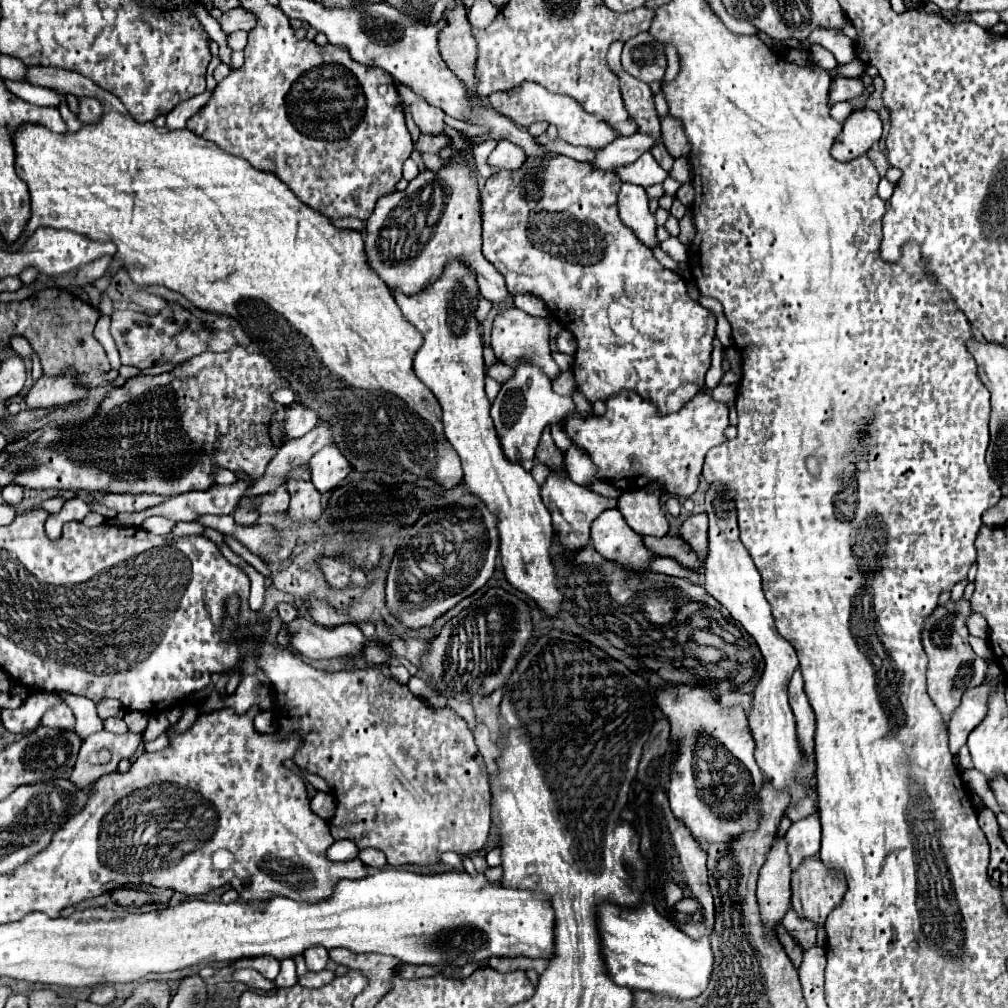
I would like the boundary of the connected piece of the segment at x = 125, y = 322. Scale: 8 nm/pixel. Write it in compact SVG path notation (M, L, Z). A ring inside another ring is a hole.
M168 302L168 306L158 316L146 316L132 310L114 310L112 312L110 334L120 350L122 364L136 366L136 368L150 368L152 364L164 362L186 362L192 356L206 352L208 344L208 328L194 318L188 310L178 306L176 302Z

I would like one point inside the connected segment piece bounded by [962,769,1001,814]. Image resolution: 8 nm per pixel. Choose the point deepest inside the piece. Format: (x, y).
(974, 780)

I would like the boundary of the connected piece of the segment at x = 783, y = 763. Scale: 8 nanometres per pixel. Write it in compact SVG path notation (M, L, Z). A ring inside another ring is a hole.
M710 484L706 492L706 514L710 518L708 530L708 556L704 560L704 580L706 590L712 594L724 608L730 610L732 618L742 624L742 628L756 640L760 652L764 656L764 672L760 682L754 688L754 698L750 706L750 732L754 738L754 756L762 770L762 774L774 784L778 790L788 790L790 798L806 798L808 792L796 780L796 770L802 760L802 750L796 738L796 722L794 714L788 704L788 682L794 670L798 668L798 656L794 646L784 640L776 626L770 612L770 604L764 598L760 574L744 548L738 536L738 522L734 510L734 490L722 488L722 484Z

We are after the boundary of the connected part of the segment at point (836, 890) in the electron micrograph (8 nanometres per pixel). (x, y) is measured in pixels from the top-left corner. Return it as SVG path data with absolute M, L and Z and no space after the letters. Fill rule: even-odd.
M808 856L792 872L792 908L816 924L826 922L828 914L842 902L846 878L834 876L820 856Z

